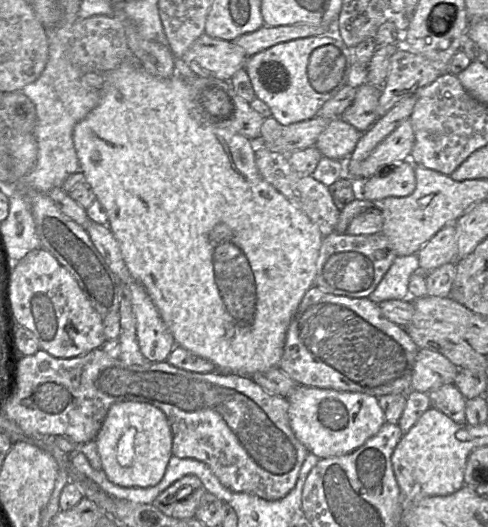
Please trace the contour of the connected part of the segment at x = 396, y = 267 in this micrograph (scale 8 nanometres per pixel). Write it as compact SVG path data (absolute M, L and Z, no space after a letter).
M417 254L396 256L395 260L368 298L376 304L409 297L408 283L413 273L420 272Z

